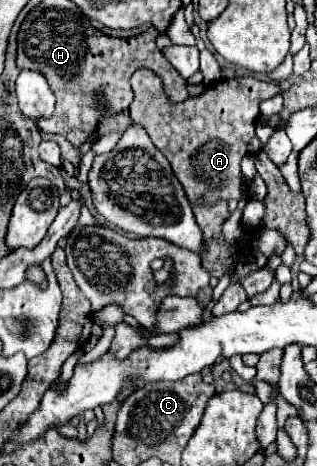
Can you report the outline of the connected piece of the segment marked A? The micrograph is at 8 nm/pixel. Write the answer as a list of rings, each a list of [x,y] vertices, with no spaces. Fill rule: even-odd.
[[[136,70],[132,74],[132,90],[134,102],[130,116],[150,134],[154,146],[168,158],[188,202],[210,208],[220,200],[246,200],[248,194],[240,164],[244,156],[256,156],[262,150],[254,134],[258,106],[262,100],[280,94],[276,82],[242,76],[208,86],[200,96],[188,98],[186,102],[172,102],[164,92],[160,76],[152,70]]]

